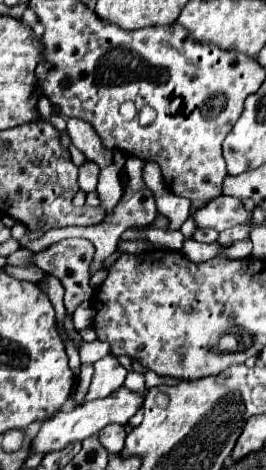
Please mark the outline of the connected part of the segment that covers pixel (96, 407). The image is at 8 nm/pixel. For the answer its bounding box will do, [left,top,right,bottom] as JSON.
[32,386,144,454]

